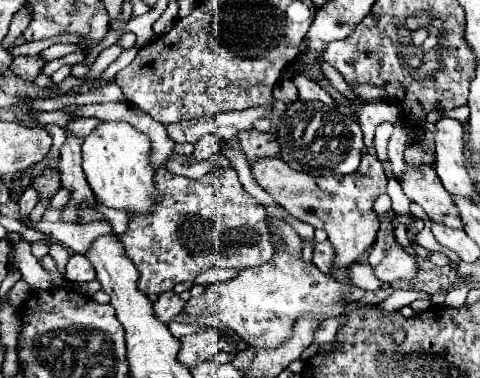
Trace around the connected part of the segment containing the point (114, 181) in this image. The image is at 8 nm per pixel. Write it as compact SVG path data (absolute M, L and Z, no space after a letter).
M101 121L99 127L85 137L83 143L83 171L87 175L87 183L91 185L99 203L107 207L117 207L127 213L147 213L151 211L155 187L149 163L151 143L149 137L137 131L133 125L123 121Z

